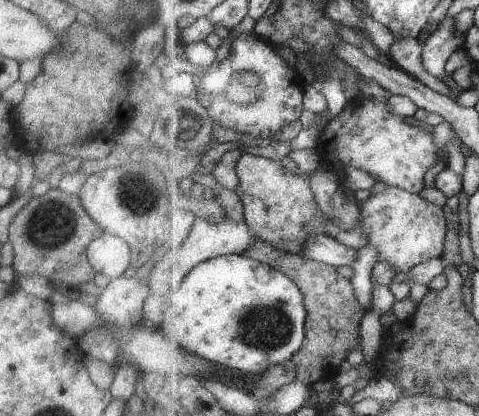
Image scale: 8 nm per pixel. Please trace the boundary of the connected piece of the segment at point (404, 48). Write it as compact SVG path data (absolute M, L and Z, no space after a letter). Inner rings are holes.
M404 37L400 41L393 41L389 47L387 57L393 61L396 67L401 68L408 74L412 74L416 80L424 83L433 91L446 95L455 101L456 95L451 94L442 81L422 67L421 51L422 46L418 44L415 37Z

